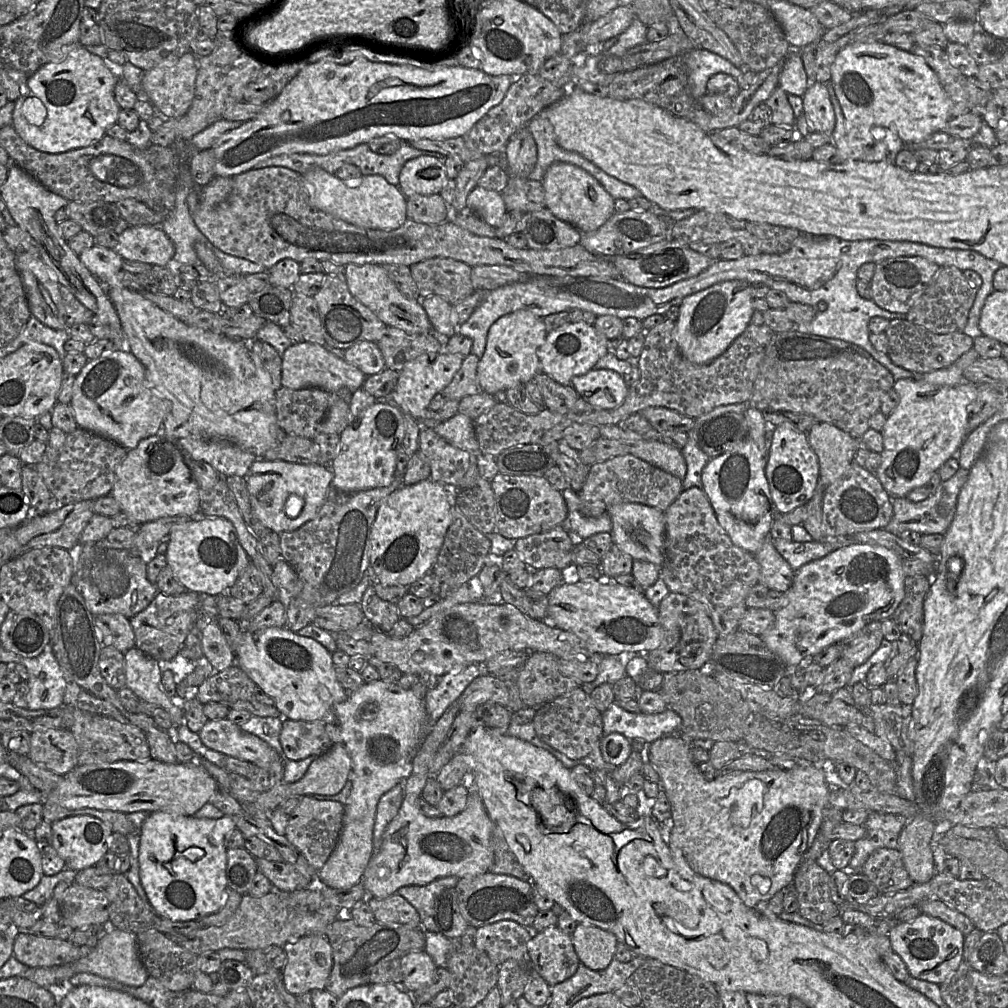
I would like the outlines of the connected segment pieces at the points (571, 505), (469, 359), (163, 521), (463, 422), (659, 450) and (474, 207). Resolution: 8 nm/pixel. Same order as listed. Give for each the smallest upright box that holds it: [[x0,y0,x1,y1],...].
[[561,488,612,545],[442,353,480,401],[131,516,191,563],[434,413,479,453],[630,441,687,480],[467,186,507,228]]

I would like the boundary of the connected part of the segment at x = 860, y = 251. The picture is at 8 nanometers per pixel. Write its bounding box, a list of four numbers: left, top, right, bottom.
[695,234,1002,381]

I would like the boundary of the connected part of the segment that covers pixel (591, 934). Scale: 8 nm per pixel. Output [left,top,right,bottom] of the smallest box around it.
[571,923,618,970]

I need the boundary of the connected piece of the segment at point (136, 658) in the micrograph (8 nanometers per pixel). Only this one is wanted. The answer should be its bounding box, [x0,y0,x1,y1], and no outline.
[124,647,184,727]

